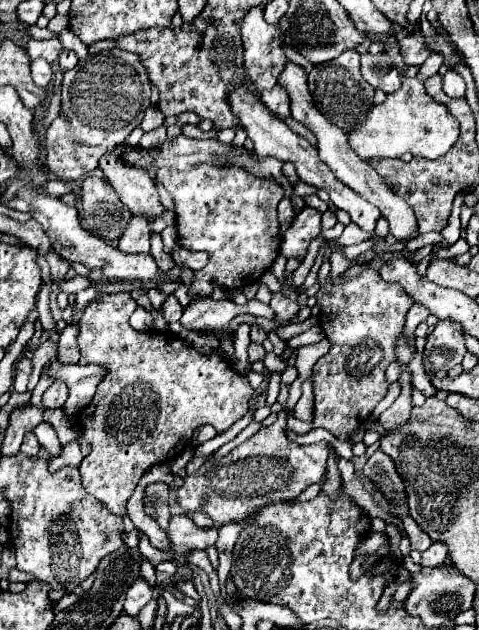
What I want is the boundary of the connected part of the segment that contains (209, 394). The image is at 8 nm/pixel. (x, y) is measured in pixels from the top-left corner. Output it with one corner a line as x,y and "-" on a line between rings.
130,292
110,294
90,302
78,318
78,344
82,354
78,364
100,364
106,368
106,376
98,384
92,402
78,416
80,440
90,444
90,454
80,464
82,486
116,516
126,514
126,502
150,466
170,460
172,452
178,456
190,444
192,432
202,424
212,424
218,432
228,430
236,420
248,414
248,402
254,396
248,378
236,374
232,364
218,354
204,356
170,332
134,330
128,320
136,306

